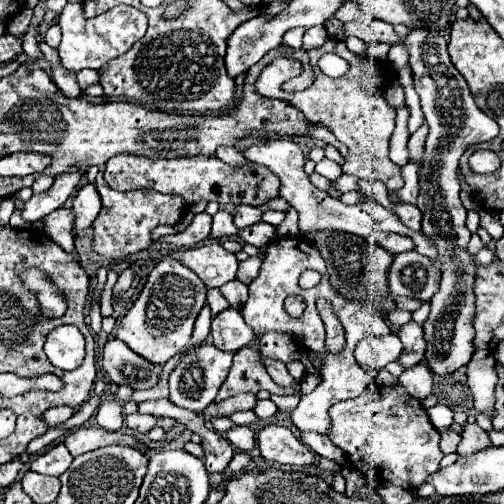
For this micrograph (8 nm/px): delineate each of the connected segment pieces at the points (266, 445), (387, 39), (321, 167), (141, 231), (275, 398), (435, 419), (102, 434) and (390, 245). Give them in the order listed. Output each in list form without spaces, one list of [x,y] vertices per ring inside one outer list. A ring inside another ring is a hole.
[[[264,427],[258,435],[258,449],[262,457],[272,463],[286,463],[296,467],[314,463],[314,453],[310,451],[310,447],[296,439],[294,433],[286,427]]]
[[[372,21],[372,27],[370,25],[358,25],[358,23],[346,23],[344,25],[344,31],[348,35],[354,35],[354,37],[360,37],[364,41],[366,47],[374,45],[374,43],[398,43],[398,35],[394,33],[392,25],[386,25],[384,21]]]
[[[322,159],[320,163],[316,163],[314,171],[320,173],[322,177],[326,177],[328,181],[336,181],[336,179],[342,175],[342,167],[336,165],[336,163],[330,161],[330,159]]]
[[[102,175],[99,176],[96,184],[97,191],[102,197],[102,211],[98,215],[98,219],[94,221],[94,239],[92,239],[92,249],[94,253],[102,255],[108,263],[124,259],[128,255],[140,253],[144,249],[150,247],[152,243],[152,229],[156,225],[176,225],[176,221],[182,219],[184,209],[188,209],[188,205],[184,203],[184,199],[174,197],[174,195],[162,195],[156,191],[148,191],[148,189],[140,189],[140,191],[112,191],[108,187],[108,183],[104,181]],[[148,219],[148,223],[144,223]]]
[[[272,394],[270,399],[276,404],[276,407],[284,413],[292,413],[300,401],[300,395],[288,395],[288,397],[282,397],[282,395]]]
[[[434,405],[428,409],[428,417],[434,427],[450,427],[454,423],[454,411],[446,405]]]
[[[78,427],[78,429],[72,429],[66,437],[64,437],[64,445],[68,447],[68,451],[76,457],[76,455],[82,455],[82,453],[88,453],[96,447],[102,447],[102,445],[130,445],[134,447],[138,443],[138,439],[134,435],[126,435],[126,433],[120,433],[120,431],[106,431],[102,427]]]
[[[372,233],[370,241],[384,247],[388,253],[396,255],[396,253],[404,253],[404,251],[412,251],[412,239],[402,237],[402,235],[392,235],[392,233]]]

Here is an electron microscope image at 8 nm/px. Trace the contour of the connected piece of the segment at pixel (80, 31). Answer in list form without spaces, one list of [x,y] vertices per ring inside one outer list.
[[[68,3],[58,25],[62,27],[62,43],[58,47],[60,65],[72,73],[78,73],[82,69],[100,69],[110,59],[126,53],[138,39],[144,37],[148,19],[144,19],[142,11],[128,5],[118,5],[94,19],[84,19],[82,3]]]

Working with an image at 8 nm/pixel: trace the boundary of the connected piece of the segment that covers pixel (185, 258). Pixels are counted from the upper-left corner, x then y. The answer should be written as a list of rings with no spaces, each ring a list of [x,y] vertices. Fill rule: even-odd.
[[[202,241],[192,249],[182,249],[182,263],[190,267],[206,287],[222,287],[224,283],[236,279],[238,259],[228,253],[218,241]]]

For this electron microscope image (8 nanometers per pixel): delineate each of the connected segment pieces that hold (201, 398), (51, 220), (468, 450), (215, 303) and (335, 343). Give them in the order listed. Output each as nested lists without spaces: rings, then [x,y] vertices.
[[[210,343],[188,349],[170,375],[170,401],[178,407],[202,413],[210,403],[214,403],[218,389],[230,371],[230,365],[232,365],[232,353],[218,351]]]
[[[60,207],[60,209],[56,209],[52,215],[46,215],[46,217],[44,217],[44,231],[46,231],[58,245],[62,245],[64,235],[66,235],[66,237],[70,235],[72,223],[74,223],[72,211]]]
[[[476,423],[474,425],[466,425],[464,429],[464,435],[462,435],[462,441],[458,443],[458,457],[466,457],[466,455],[472,455],[472,453],[478,453],[482,449],[488,449],[490,447],[490,437],[484,429],[480,429]]]
[[[210,295],[208,297],[208,305],[210,305],[210,309],[212,309],[212,317],[216,317],[220,311],[224,311],[224,309],[228,309],[230,305],[228,305],[228,301],[220,295]]]
[[[318,299],[316,305],[318,305],[320,317],[326,325],[326,349],[332,353],[342,351],[342,347],[345,345],[345,331],[332,309],[332,303],[326,299]]]

